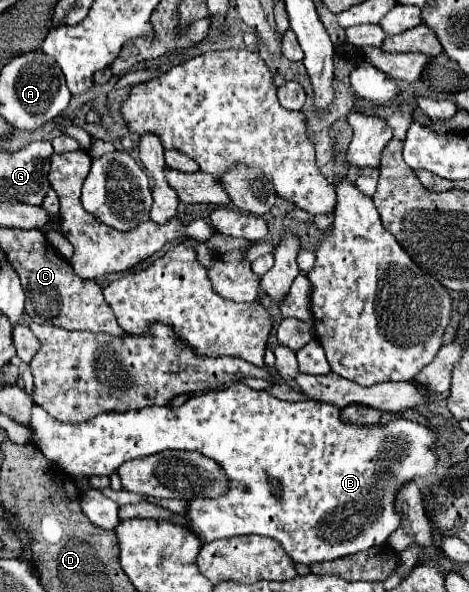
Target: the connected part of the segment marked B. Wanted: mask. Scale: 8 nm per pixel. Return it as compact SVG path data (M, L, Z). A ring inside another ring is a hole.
M232 383L220 391L192 395L180 407L150 405L126 413L108 411L76 425L56 423L44 409L33 405L32 439L64 473L82 477L110 475L124 461L166 449L198 451L224 469L228 489L216 499L196 497L188 503L184 517L190 531L204 543L236 535L266 535L280 541L284 551L296 563L304 565L332 561L386 543L386 537L398 527L398 513L394 513L394 493L398 491L398 485L436 471L436 455L432 451L436 433L418 421L402 417L384 427L356 427L342 423L340 409L334 409L332 405L318 401L280 401L266 391L254 391L242 383ZM268 479L278 479L282 483L280 497L270 493Z

